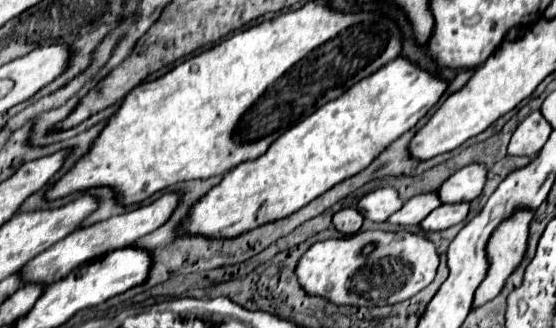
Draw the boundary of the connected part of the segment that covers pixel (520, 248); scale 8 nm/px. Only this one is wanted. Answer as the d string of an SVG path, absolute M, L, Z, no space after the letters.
M517 209L513 211L513 215L509 215L507 219L503 219L503 223L499 223L499 227L495 229L495 233L489 239L487 245L487 257L489 257L489 271L487 277L483 279L483 283L477 287L475 291L475 299L473 299L473 309L481 307L485 303L489 303L491 299L495 299L501 289L505 287L509 275L519 267L519 263L525 257L527 251L527 239L529 239L529 225L533 219L533 211L531 209Z

